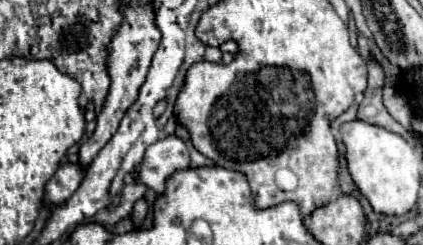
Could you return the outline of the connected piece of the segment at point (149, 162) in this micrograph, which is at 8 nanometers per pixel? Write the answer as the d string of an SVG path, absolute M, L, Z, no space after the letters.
M171 135L147 147L145 157L141 161L141 171L135 177L135 181L151 187L157 195L161 195L165 191L165 181L175 171L189 167L191 167L191 159L185 143L175 135Z

